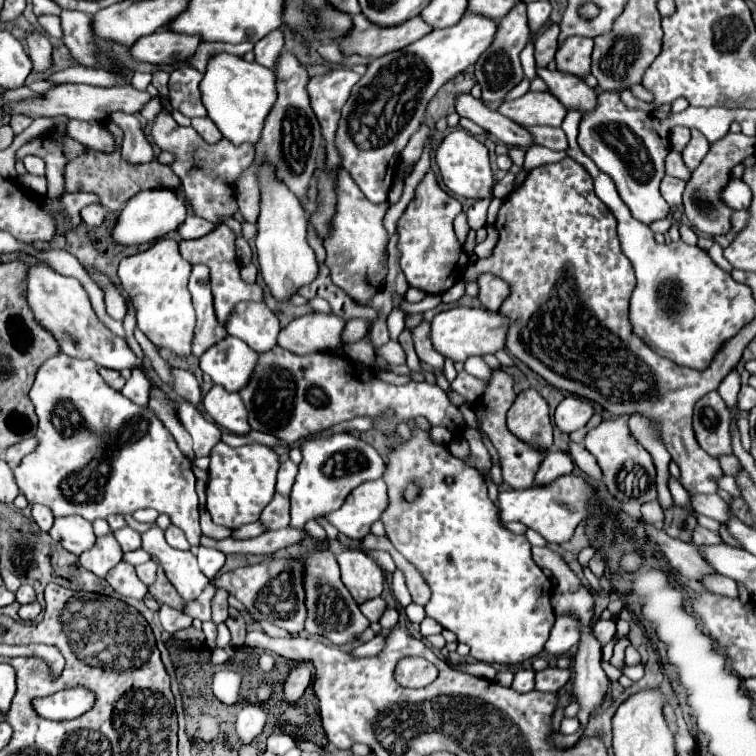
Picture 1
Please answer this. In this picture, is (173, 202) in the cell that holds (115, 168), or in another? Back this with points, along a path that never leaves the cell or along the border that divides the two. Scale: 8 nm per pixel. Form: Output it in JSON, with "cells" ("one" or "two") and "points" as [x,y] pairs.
{"cells":"two","points":[[119,213],[124,209],[128,200],[133,198],[138,192],[157,189],[180,190]]}

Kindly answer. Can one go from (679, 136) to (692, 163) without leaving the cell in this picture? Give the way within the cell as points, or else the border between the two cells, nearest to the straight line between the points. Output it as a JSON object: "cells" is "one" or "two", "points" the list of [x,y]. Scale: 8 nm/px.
{"cells":"two","points":[[681,153],[690,141],[690,129]]}

